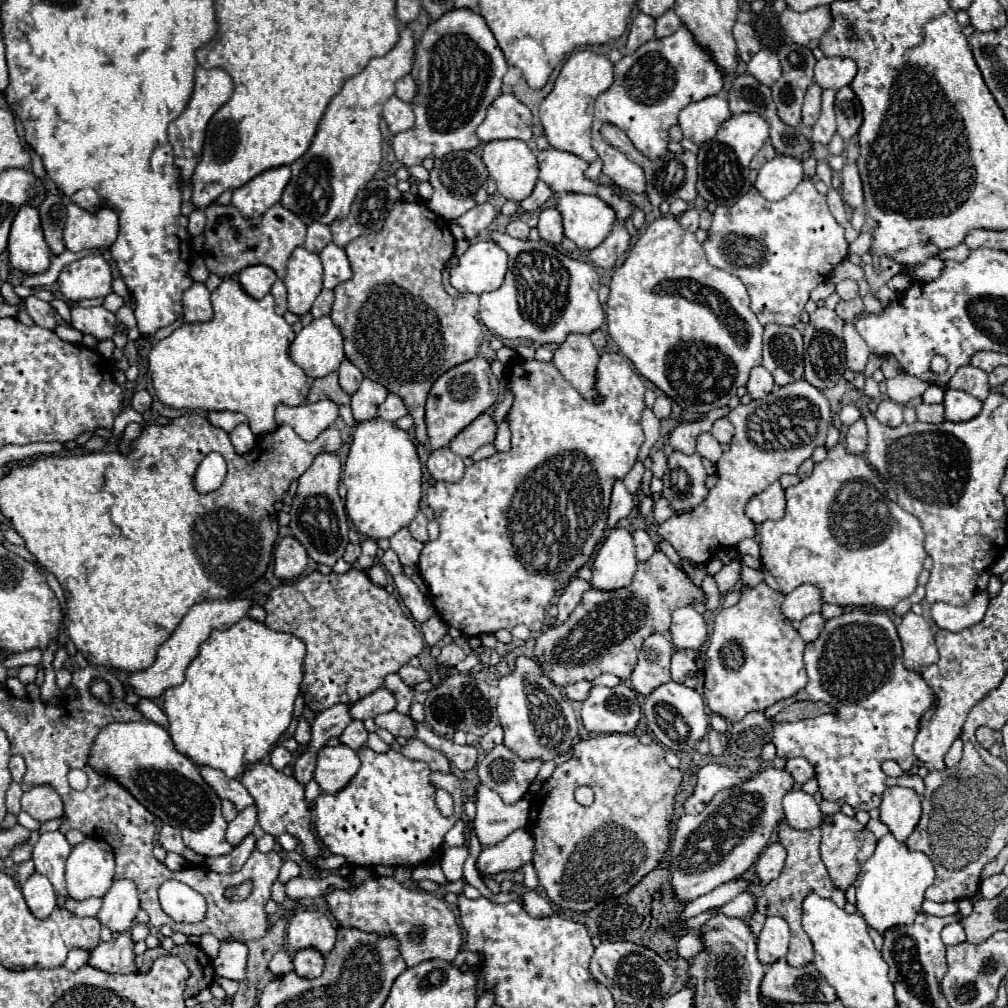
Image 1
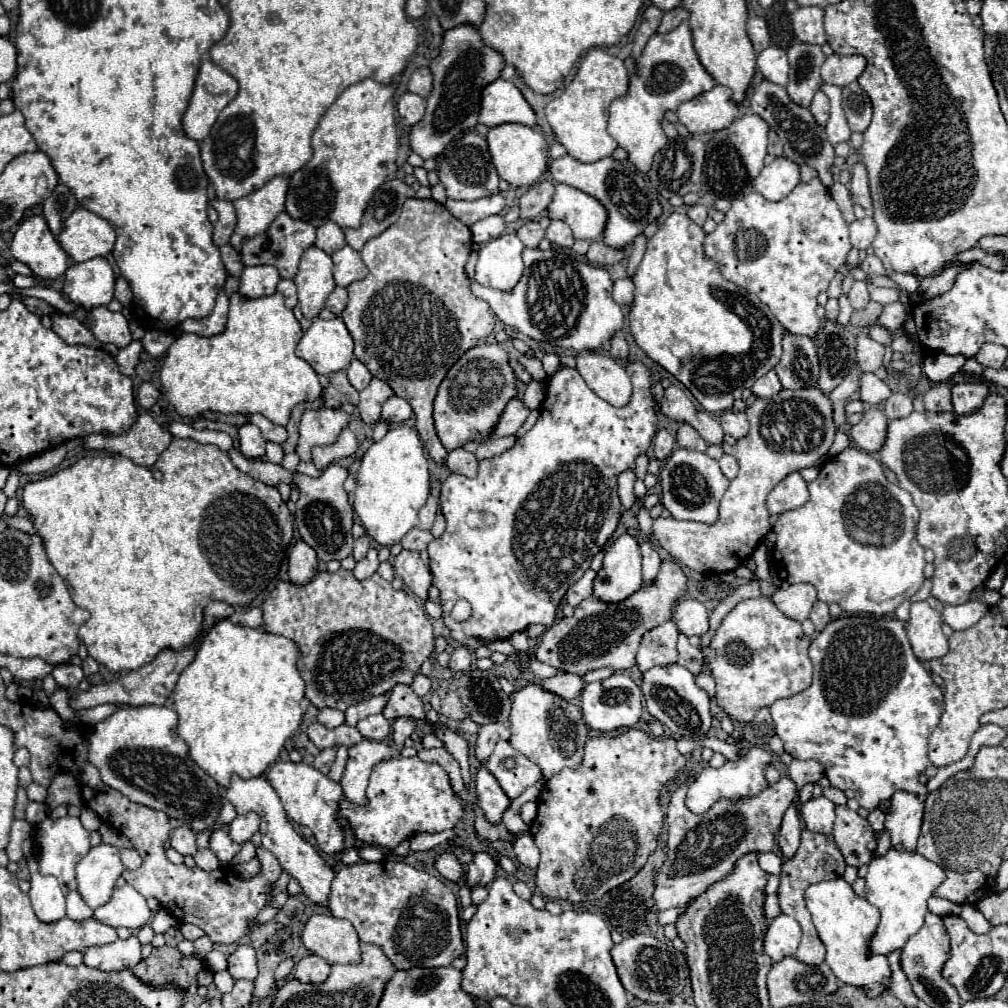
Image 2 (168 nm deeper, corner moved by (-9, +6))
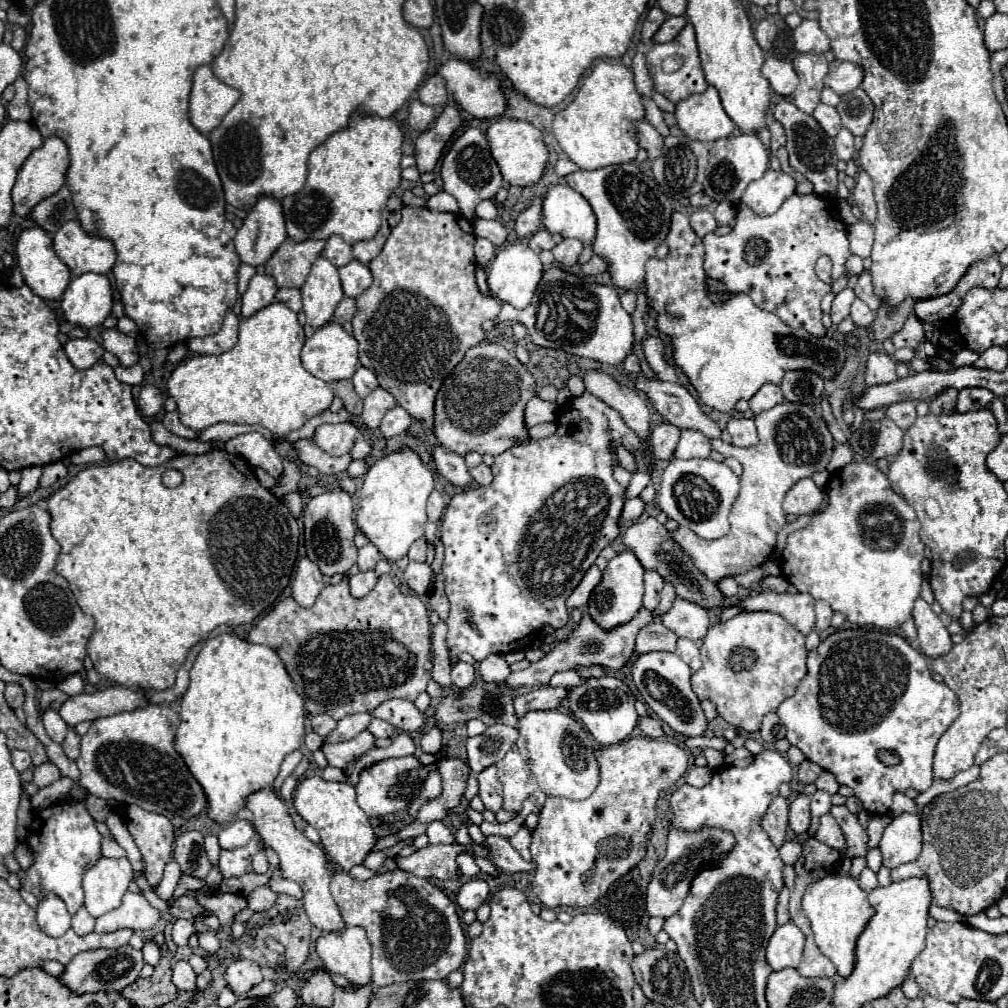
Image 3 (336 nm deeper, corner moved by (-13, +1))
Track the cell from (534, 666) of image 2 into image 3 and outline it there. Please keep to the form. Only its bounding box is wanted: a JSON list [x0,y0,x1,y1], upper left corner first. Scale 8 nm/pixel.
[550,669,584,687]

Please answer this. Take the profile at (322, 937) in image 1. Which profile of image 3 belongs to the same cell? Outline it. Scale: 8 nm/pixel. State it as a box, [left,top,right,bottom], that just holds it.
[316,927,372,985]

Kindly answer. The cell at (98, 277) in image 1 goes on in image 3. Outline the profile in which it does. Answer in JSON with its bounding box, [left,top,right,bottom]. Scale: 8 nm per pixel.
[62,273,112,327]

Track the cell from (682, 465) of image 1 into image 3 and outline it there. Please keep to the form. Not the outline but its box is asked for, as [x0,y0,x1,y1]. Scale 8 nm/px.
[658,459,740,539]

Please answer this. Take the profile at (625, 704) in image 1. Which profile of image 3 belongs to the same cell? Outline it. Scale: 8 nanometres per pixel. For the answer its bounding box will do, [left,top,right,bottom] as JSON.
[568,675,638,745]

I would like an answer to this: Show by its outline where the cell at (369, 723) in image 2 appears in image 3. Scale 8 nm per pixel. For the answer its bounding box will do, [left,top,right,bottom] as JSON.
[368,719,396,737]

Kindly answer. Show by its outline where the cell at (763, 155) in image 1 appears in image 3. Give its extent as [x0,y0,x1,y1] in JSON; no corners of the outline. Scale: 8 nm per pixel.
[768,119,786,151]

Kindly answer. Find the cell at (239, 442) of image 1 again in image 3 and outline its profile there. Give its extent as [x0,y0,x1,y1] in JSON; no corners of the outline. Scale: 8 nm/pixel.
[224,433,282,477]

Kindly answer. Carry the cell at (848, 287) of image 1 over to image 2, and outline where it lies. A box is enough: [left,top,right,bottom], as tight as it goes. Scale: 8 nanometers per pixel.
[848,280,870,310]

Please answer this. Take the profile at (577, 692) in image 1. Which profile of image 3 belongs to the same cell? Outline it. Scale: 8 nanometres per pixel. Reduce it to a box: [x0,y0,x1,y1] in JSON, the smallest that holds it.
[514,687,566,717]

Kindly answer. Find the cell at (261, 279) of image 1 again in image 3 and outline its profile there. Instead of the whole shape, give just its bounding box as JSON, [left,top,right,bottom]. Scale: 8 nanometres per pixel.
[242,275,278,317]

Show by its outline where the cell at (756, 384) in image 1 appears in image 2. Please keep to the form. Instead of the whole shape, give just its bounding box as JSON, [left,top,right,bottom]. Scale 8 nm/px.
[752,370,782,398]

